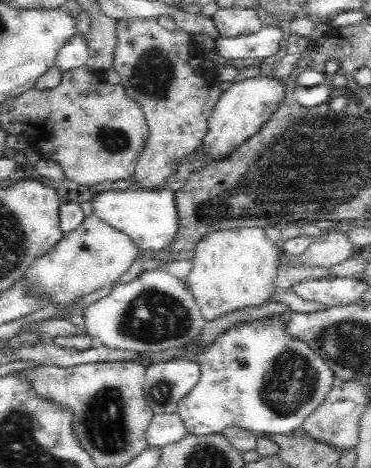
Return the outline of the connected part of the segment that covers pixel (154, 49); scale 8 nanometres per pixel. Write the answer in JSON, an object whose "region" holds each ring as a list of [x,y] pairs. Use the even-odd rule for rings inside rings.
{"region":[[[123,18],[117,20],[117,41],[116,48],[114,51],[114,69],[115,71],[117,71],[119,77],[121,78],[120,86],[121,88],[123,88],[123,91],[125,91],[125,94],[127,94],[127,97],[135,101],[144,112],[144,117],[146,118],[150,130],[149,138],[147,139],[144,151],[141,154],[141,157],[139,157],[138,159],[135,174],[132,176],[133,179],[131,179],[131,190],[153,191],[160,190],[161,188],[163,188],[164,185],[167,185],[169,179],[171,179],[171,177],[173,177],[177,173],[179,167],[181,167],[181,165],[183,165],[183,163],[187,161],[187,155],[194,153],[194,151],[200,145],[200,142],[202,141],[202,138],[205,136],[207,130],[207,119],[209,119],[209,115],[211,114],[213,107],[215,107],[215,103],[217,103],[219,96],[224,92],[222,88],[223,82],[215,78],[214,66],[207,66],[207,62],[205,62],[206,59],[203,55],[205,55],[207,51],[205,51],[203,47],[200,47],[200,45],[198,45],[198,39],[196,39],[197,36],[199,36],[197,33],[188,33],[184,27],[178,27],[178,29],[175,31],[169,31],[169,29],[165,29],[165,27],[156,24],[156,20],[154,19]],[[198,57],[200,57],[200,59],[202,59],[203,62],[201,62],[199,65],[189,64],[191,63],[191,61],[193,63],[194,60]]]}

